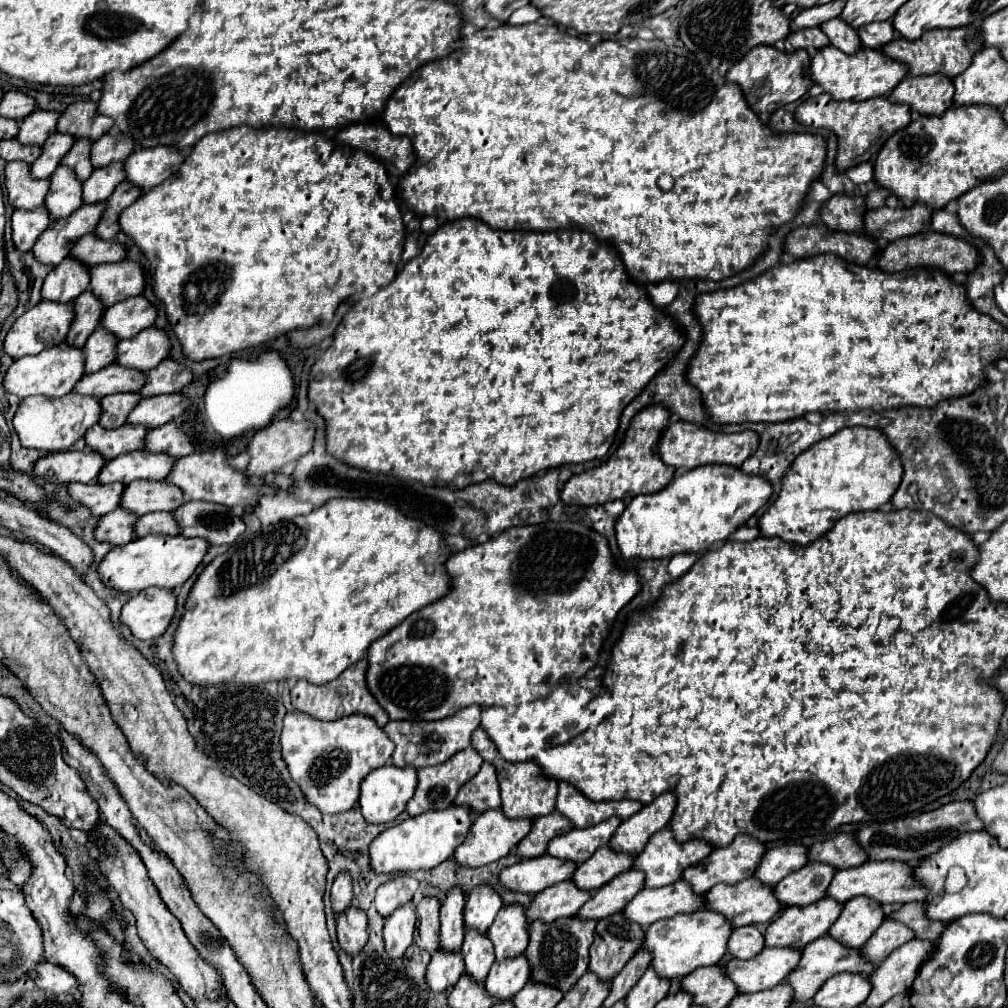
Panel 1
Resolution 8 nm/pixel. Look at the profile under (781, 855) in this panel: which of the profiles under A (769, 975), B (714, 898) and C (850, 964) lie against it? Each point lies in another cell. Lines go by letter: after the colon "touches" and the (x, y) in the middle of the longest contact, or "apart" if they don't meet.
A: apart
B: touches (761, 882)
C: apart

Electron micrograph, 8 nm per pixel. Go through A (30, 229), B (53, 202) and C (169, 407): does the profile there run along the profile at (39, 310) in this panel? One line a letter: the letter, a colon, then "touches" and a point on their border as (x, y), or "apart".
A: apart
B: apart
C: apart

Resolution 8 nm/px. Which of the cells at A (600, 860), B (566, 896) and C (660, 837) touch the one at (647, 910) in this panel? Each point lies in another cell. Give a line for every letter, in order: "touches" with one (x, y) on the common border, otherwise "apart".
A: apart
B: apart
C: touches (661, 886)

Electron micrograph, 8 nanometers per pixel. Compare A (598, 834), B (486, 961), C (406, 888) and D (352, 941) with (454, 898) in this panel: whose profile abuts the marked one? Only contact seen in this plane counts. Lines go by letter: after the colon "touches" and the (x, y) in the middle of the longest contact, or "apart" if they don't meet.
A: apart
B: touches (462, 941)
C: apart
D: apart

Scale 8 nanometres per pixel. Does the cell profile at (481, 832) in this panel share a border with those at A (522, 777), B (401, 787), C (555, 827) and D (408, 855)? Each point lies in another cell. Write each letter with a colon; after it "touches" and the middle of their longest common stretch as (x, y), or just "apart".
A: touches (512, 818)
B: apart
C: touches (524, 835)
D: touches (464, 837)

